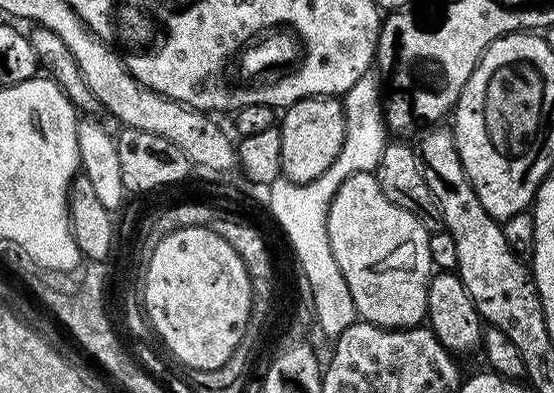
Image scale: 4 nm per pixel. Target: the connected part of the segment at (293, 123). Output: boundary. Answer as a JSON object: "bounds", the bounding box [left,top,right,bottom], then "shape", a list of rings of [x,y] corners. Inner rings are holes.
{"bounds":[279,97,345,185],"shape":[[[305,97],[284,110],[279,121],[281,130],[281,172],[288,180],[297,185],[322,177],[331,167],[331,163],[341,154],[341,145],[345,142],[345,107],[337,97]]]}

